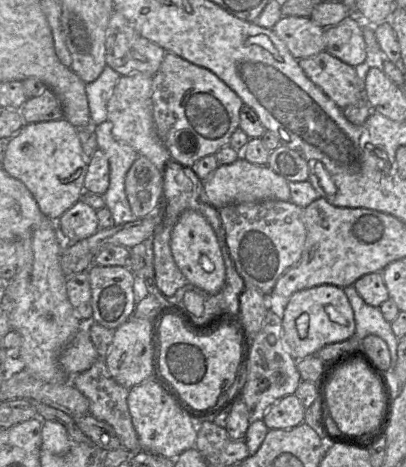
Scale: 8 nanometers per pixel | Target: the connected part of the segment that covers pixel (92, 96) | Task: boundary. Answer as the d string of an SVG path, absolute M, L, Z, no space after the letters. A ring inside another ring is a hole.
M105 66L99 77L85 85L91 122L99 125L107 120L107 104L121 75Z

